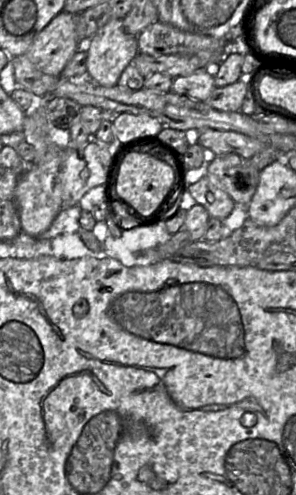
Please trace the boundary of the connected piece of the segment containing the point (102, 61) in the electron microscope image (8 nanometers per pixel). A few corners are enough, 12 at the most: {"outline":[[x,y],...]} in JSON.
{"outline":[[113,19],[85,44],[88,78],[113,87],[139,53]]}

